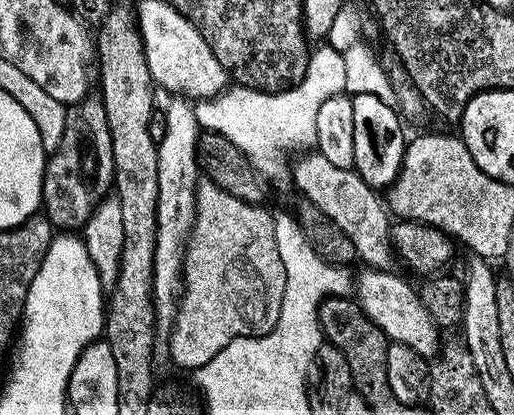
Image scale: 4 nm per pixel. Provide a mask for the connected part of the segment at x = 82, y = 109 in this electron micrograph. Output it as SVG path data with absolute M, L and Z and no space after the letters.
M87 99L67 112L66 130L60 147L46 162L42 195L47 220L60 231L84 227L101 202L109 198L115 180L114 148L106 106L101 100Z

